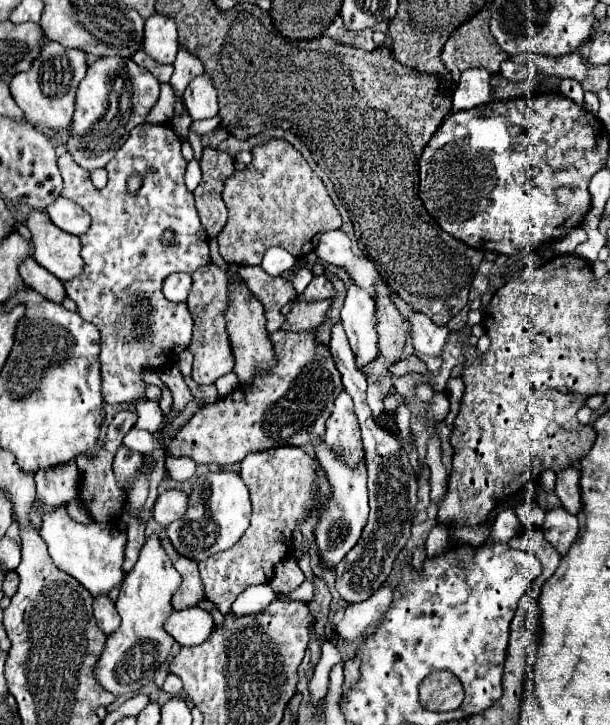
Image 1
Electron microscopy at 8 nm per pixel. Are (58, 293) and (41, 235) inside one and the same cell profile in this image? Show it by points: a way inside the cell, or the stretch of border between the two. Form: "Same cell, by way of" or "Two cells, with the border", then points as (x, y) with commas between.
Two cells, with the border (32, 257), (38, 264), (40, 264), (40, 266), (42, 266), (42, 268), (49, 270), (54, 276), (56, 276), (56, 278), (59, 278), (64, 283)

